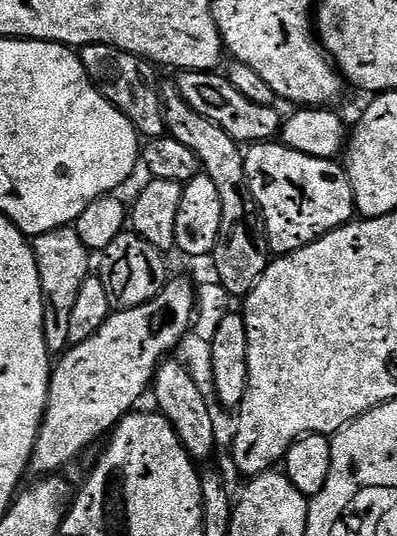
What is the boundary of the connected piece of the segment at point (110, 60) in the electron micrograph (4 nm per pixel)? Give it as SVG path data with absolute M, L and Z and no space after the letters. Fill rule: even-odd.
M107 44L81 45L80 55L84 70L94 87L109 104L120 110L120 114L124 114L124 118L128 118L130 125L138 131L139 137L167 135L160 79L158 80L154 73L157 72L155 65L136 54L128 54L128 50L120 50Z

